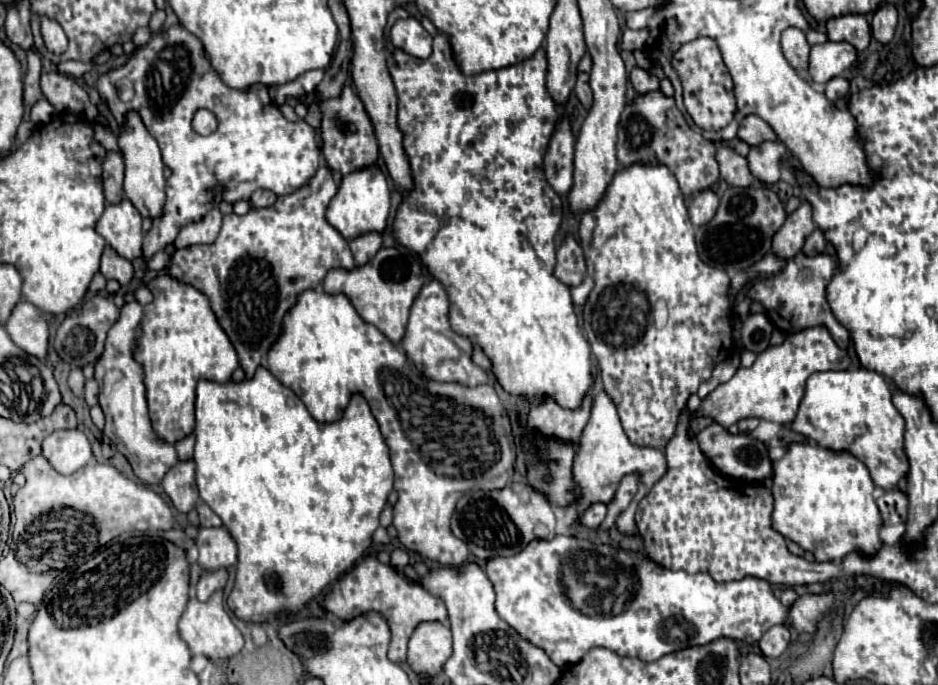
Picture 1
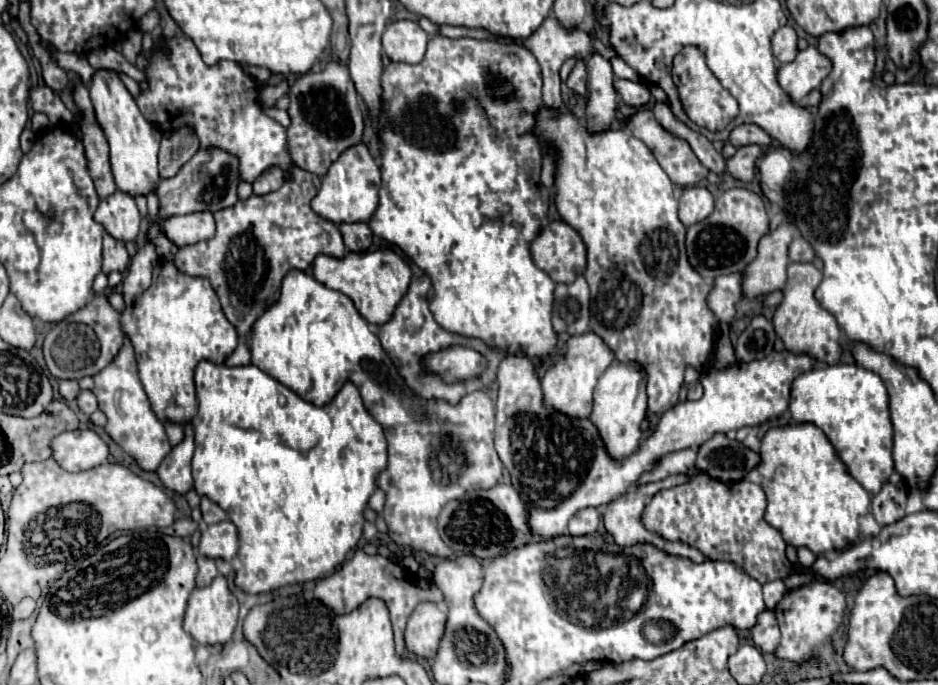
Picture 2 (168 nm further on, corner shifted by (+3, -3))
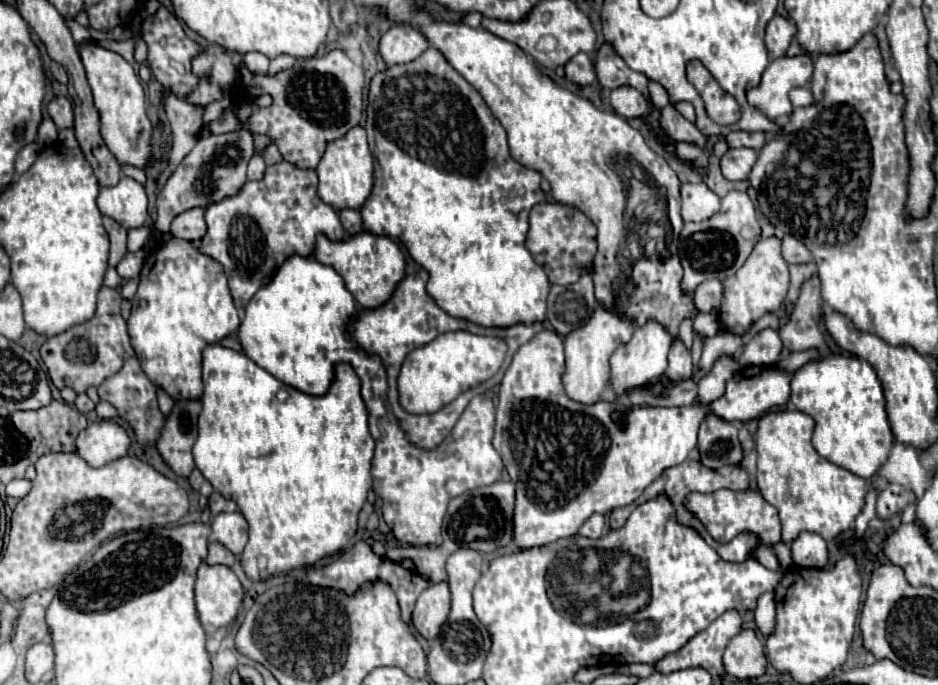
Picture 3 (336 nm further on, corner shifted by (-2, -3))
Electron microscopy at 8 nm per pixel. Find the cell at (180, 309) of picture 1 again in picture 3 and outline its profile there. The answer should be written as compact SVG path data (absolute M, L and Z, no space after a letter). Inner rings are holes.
M171 237L163 241L155 249L155 261L141 271L139 287L131 305L129 325L129 339L131 347L137 353L137 359L147 373L147 377L163 387L171 397L201 397L203 383L201 383L201 351L209 343L217 343L219 339L237 331L239 325L239 311L233 303L233 297L227 287L227 275L223 267L209 255L201 253L191 241Z

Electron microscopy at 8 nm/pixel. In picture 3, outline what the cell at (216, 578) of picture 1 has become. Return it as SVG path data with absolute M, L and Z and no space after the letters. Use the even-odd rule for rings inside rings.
M209 543L209 555L207 555L207 563L209 565L217 565L217 563L221 563L221 565L229 565L229 567L233 567L233 563L237 561L237 557L227 549L227 547L223 547L221 543Z

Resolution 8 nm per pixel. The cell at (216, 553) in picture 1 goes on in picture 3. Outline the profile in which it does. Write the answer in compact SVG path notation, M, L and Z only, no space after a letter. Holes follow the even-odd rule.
M235 511L235 513L219 513L213 519L211 529L213 531L211 531L209 541L223 543L235 555L243 553L243 549L247 545L247 521L239 511Z

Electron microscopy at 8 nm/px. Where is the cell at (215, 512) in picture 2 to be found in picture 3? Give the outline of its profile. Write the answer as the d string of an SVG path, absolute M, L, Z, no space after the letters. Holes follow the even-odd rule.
M217 491L211 493L211 497L209 497L209 507L211 507L211 515L213 515L213 517L219 515L219 513L223 513L223 511L237 511L235 501L225 499L225 497L223 497L221 493L217 493Z

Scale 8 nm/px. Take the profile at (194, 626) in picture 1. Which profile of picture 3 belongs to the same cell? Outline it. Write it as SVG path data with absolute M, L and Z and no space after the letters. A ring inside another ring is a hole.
M201 563L195 583L195 603L205 627L229 625L243 601L243 587L237 575L225 565Z

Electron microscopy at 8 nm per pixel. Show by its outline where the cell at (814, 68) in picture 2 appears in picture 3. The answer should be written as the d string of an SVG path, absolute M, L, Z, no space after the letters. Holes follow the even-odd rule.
M809 55L773 59L761 77L761 83L747 91L747 103L769 119L787 117L793 111L787 97L789 89L807 85L811 75L813 61Z

